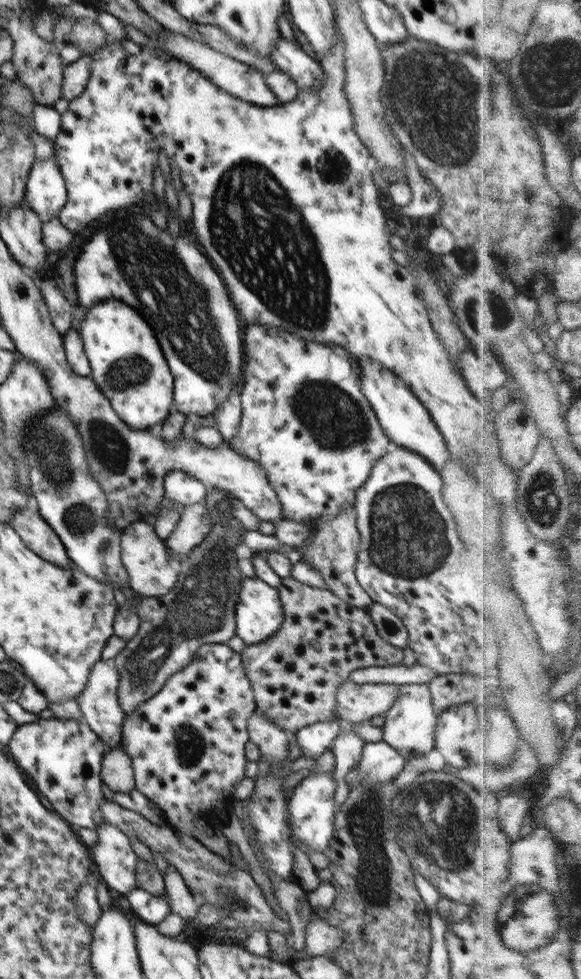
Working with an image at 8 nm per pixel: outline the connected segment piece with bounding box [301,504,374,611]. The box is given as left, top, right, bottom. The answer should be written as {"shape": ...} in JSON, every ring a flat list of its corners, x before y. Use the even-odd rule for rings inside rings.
{"shape":[[352,504,343,508,332,519,319,518,317,522,314,522,315,536,313,541,301,552,301,560,320,571,325,580,325,588,330,590,332,594,356,608,368,611,374,602,358,582,355,573,361,538,356,527,356,519,357,510]]}

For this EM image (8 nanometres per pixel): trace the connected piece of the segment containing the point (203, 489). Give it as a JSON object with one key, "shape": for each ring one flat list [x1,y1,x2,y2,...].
{"shape":[[176,470,166,474,163,485,164,495,180,507,206,500,210,491,208,486,198,479,188,475,188,473]]}

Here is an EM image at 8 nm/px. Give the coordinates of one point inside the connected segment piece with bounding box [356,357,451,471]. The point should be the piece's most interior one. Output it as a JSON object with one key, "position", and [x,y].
{"position":[406,423]}

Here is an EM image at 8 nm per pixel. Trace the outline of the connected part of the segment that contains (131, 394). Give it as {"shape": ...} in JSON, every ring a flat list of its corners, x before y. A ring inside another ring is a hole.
{"shape":[[110,299,86,310,79,333,91,366,90,377,107,396,118,418,132,430,146,431,164,422,174,409,174,377,158,339,142,316,134,308]]}

